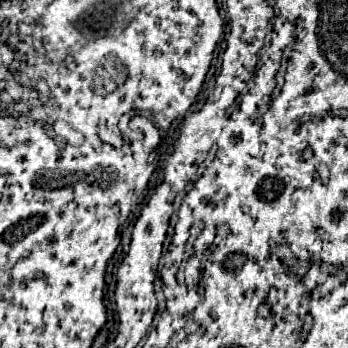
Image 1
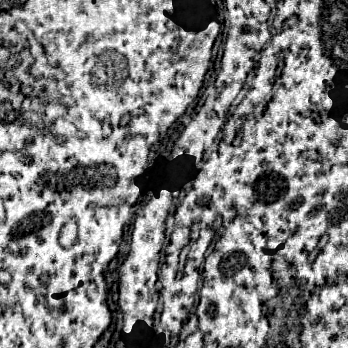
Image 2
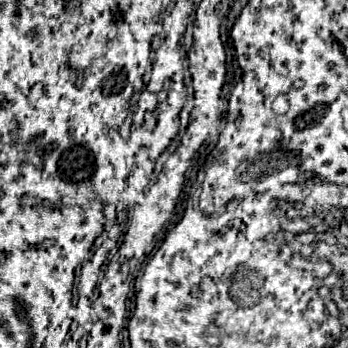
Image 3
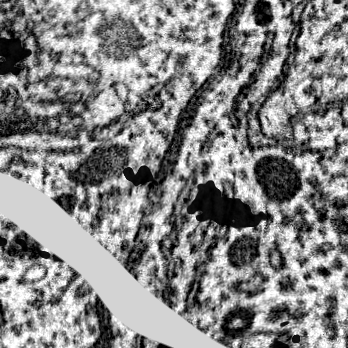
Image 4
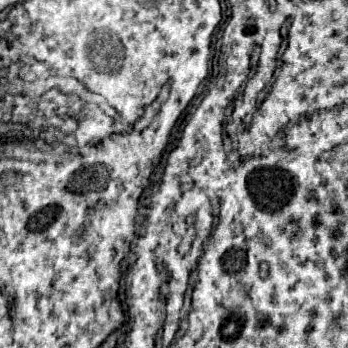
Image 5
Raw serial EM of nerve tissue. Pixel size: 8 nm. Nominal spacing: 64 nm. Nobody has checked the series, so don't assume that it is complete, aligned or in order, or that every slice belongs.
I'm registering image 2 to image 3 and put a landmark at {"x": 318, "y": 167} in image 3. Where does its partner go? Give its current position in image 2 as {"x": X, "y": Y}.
{"x": 32, "y": 170}

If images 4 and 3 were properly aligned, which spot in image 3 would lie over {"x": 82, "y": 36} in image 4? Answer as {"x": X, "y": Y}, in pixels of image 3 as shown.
{"x": 283, "y": 294}

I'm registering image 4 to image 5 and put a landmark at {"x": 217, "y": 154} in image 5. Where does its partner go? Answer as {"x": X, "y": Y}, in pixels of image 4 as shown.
{"x": 228, "y": 137}

